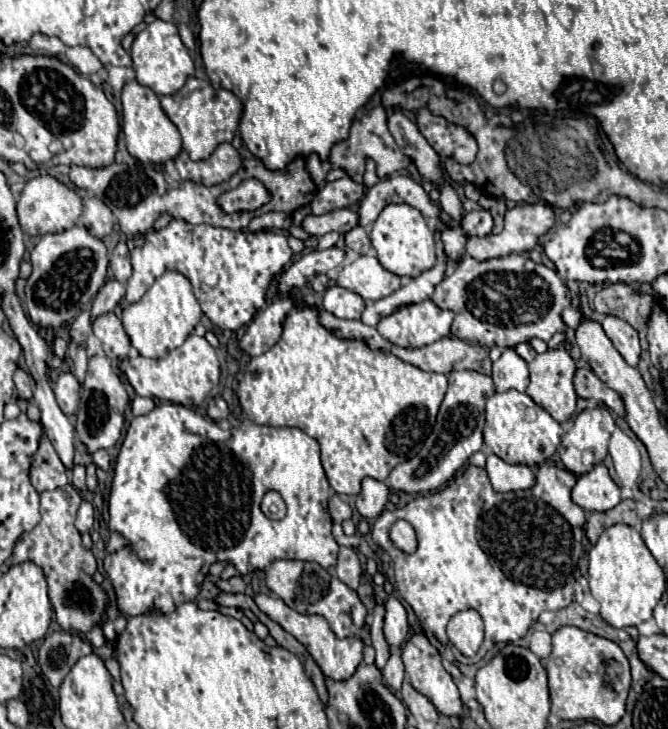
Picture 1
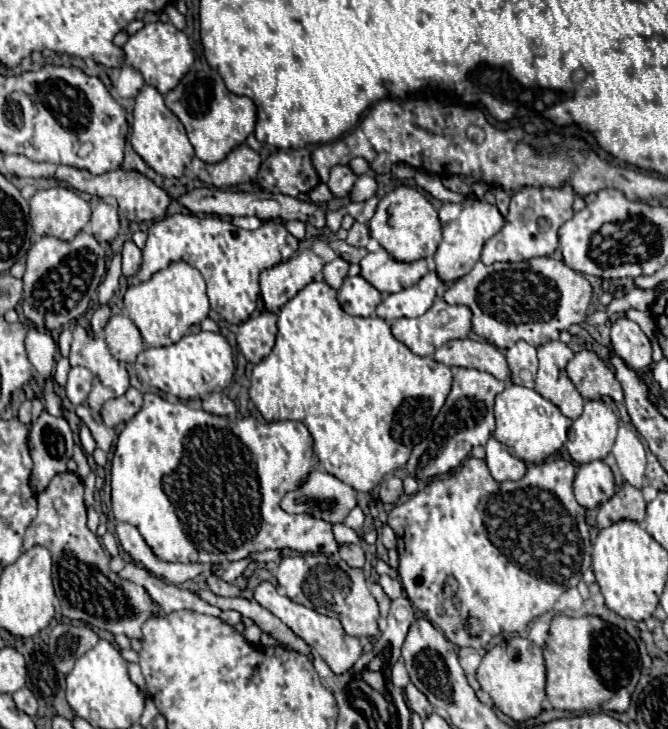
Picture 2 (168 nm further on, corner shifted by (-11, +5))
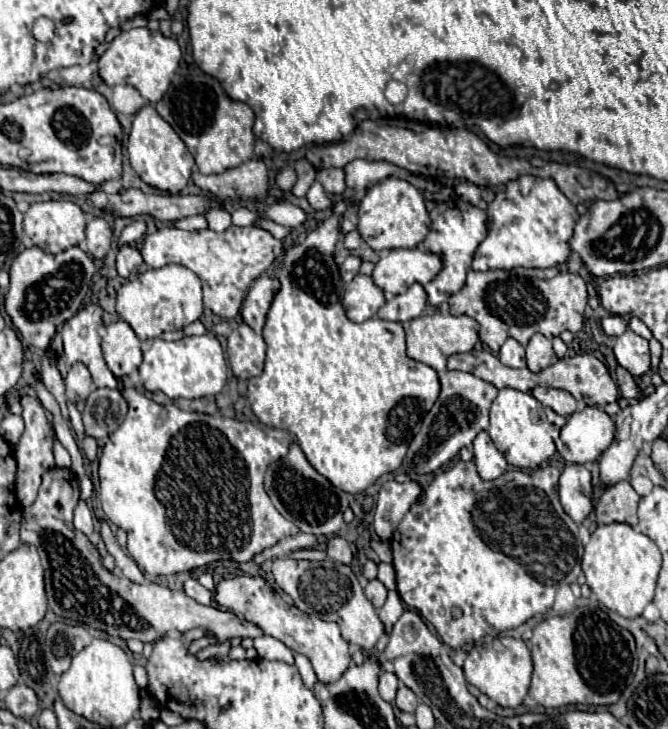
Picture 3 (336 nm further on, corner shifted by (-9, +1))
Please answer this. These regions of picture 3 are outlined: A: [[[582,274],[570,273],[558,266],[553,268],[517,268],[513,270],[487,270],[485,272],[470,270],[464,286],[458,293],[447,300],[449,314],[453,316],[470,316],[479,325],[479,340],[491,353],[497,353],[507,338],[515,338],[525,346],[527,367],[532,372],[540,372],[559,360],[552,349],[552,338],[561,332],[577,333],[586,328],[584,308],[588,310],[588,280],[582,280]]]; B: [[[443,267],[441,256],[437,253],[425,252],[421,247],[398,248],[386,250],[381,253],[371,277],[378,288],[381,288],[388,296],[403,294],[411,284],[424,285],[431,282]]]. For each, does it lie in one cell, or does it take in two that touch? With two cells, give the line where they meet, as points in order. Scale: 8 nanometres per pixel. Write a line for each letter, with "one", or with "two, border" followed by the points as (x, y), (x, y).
A: two, border (550, 341), (542, 333), (536, 332), (529, 338), (526, 346)
B: one

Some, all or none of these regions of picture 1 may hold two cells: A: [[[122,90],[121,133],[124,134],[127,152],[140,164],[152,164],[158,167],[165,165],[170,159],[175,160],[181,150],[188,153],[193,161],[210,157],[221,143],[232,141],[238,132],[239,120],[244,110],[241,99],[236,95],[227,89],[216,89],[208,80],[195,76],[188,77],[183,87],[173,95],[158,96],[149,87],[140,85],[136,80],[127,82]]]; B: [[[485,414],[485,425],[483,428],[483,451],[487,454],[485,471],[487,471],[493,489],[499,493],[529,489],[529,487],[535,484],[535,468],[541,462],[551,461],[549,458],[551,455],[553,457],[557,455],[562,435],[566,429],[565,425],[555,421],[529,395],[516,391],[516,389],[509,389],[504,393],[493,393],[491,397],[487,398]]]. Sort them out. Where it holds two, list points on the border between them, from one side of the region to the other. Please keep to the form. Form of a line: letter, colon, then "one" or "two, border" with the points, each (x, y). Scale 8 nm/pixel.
A: two, border (160, 96), (160, 107), (177, 129), (181, 137), (182, 149)
B: two, border (487, 455), (494, 453), (506, 462), (526, 464), (534, 469)

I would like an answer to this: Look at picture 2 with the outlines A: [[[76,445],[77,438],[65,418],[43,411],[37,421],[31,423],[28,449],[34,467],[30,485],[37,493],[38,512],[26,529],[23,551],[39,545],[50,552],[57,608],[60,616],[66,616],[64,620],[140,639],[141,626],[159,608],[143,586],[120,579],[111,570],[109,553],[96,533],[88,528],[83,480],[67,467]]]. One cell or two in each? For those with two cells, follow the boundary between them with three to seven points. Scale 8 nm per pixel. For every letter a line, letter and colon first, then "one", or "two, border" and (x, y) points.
A: two, border (68, 471), (58, 474), (37, 494)

